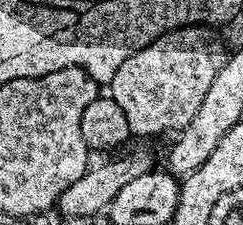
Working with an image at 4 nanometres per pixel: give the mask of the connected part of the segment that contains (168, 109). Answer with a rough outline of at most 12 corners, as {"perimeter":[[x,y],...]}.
{"perimeter":[[207,25],[121,61],[109,98],[132,136],[193,121],[225,58]]}

